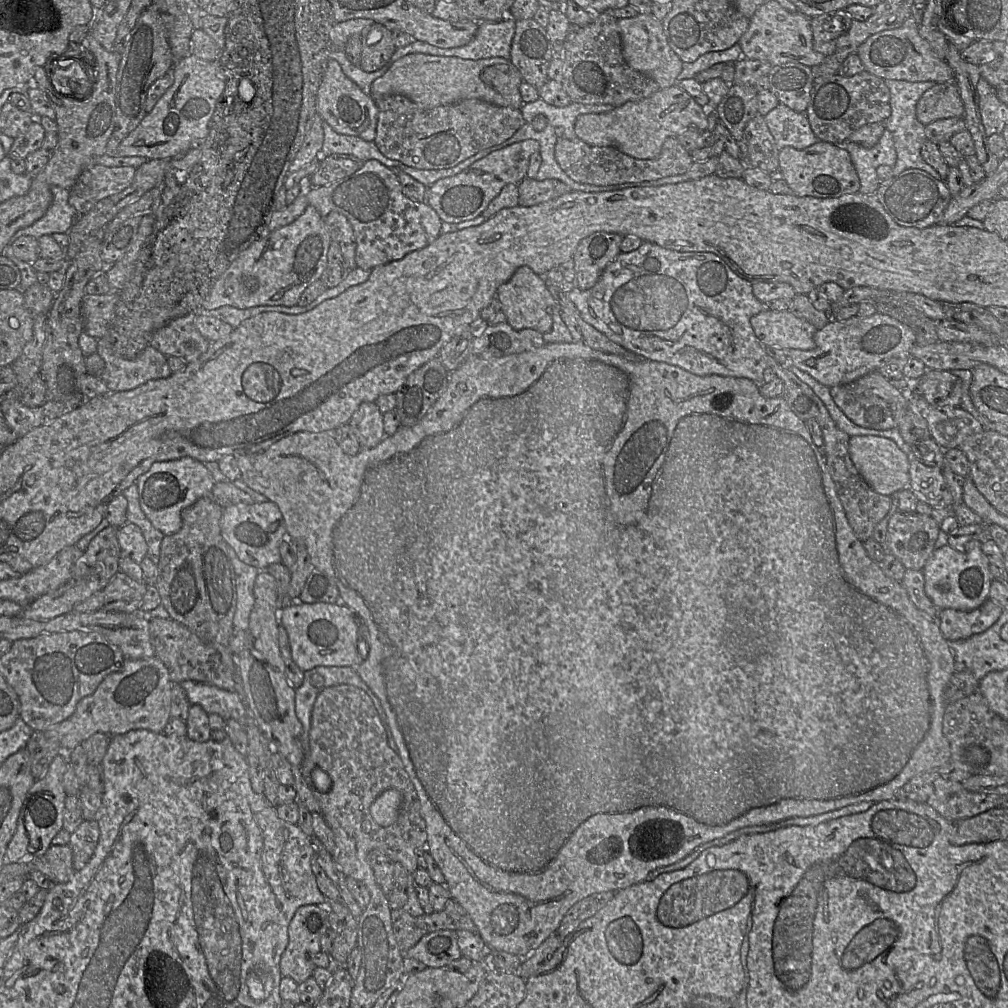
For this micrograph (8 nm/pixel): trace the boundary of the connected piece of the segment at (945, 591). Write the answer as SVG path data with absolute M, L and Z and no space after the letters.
M973 539L962 548L954 549L945 544L935 548L923 568L924 591L939 610L953 608L972 610L988 599L991 575L989 563L981 550L981 541Z

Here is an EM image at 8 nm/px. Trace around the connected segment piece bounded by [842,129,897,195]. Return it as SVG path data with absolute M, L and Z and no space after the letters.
M885 129L878 142L871 148L865 148L854 142L842 145L849 153L860 180L859 193L875 194L879 179L876 169L880 165L893 167L897 160L896 149L891 132Z

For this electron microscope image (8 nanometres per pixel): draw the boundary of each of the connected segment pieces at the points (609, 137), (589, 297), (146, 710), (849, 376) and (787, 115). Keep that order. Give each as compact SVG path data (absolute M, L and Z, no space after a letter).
M677 85L659 89L639 101L629 101L606 113L581 114L575 122L577 138L592 146L615 147L636 159L655 159L664 141L686 128L707 129L707 110Z
M643 241L634 251L619 253L618 256L605 268L599 280L592 288L588 290L580 290L579 288L574 287L568 293L567 297L575 305L581 318L587 324L604 334L612 342L637 354L640 358L675 365L698 376L719 375L747 378L759 386L764 384L764 370L777 363L768 354L768 350L760 343L750 323L750 319L761 312L766 305L760 302L753 295L752 282L740 277L721 258L711 252L678 252L661 247L655 243Z
M156 656L124 659L123 668L106 676L94 693L82 698L70 717L43 732L55 739L66 755L98 732L109 736L137 729L162 733L170 719L172 683L167 667Z
M881 313L868 317L854 316L844 321L831 319L821 330L814 334L815 348L812 350L787 350L788 365L808 373L819 383L831 388L850 383L861 376L877 370L889 359L911 357L910 349L915 344L912 329L902 322Z
M779 103L763 118L778 150L787 146L802 150L819 141L805 112L796 112Z

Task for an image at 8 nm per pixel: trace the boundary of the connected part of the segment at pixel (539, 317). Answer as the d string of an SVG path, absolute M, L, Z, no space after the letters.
M528 266L519 267L507 282L500 285L496 298L500 302L501 311L506 316L506 322L514 330L533 329L541 334L551 330L556 301L547 288L545 278L537 275Z

